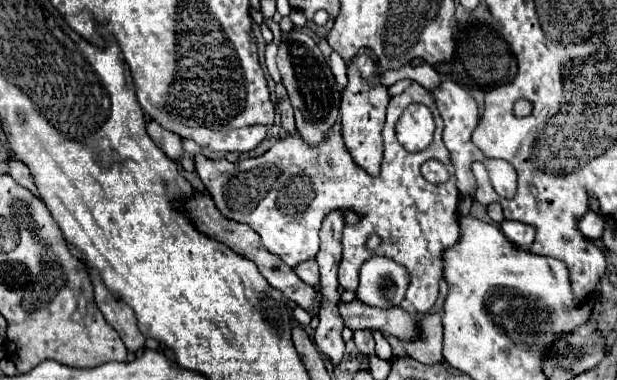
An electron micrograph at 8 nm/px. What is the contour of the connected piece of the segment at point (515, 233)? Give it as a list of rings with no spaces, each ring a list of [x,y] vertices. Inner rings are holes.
[[[503,221],[501,223],[501,231],[505,233],[505,237],[519,249],[529,249],[529,245],[535,239],[535,231],[533,227],[525,225],[525,223],[517,223],[517,221]]]

